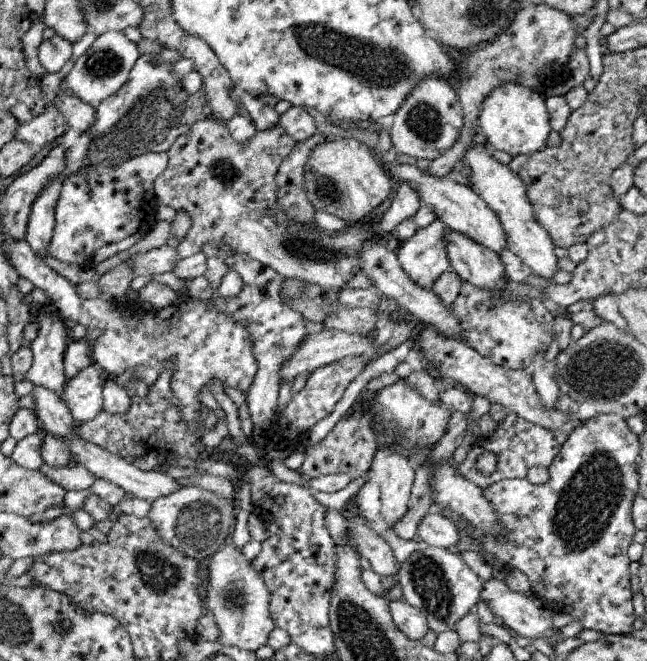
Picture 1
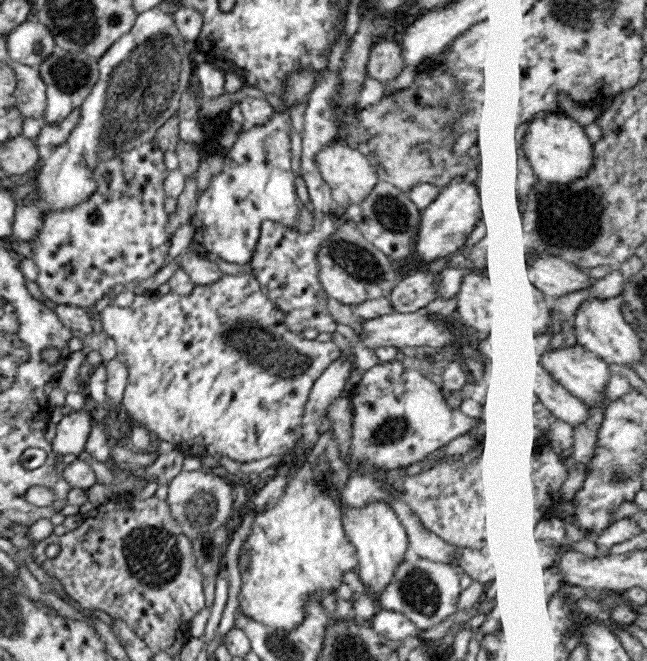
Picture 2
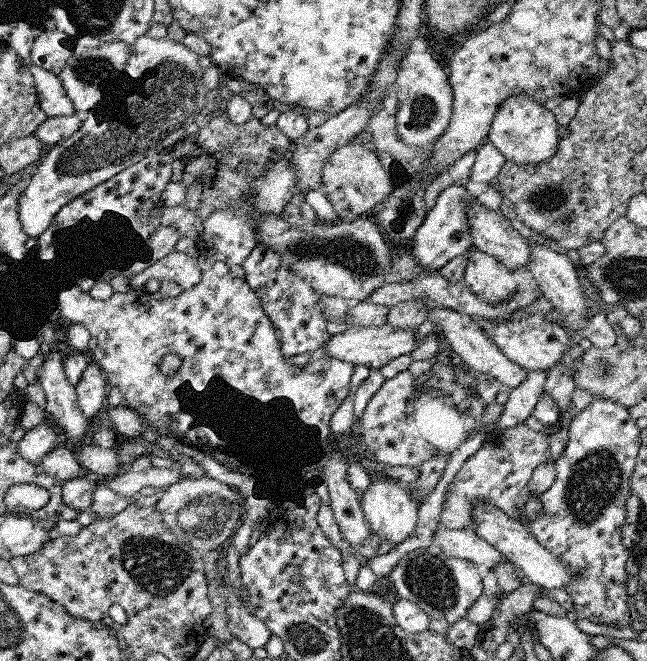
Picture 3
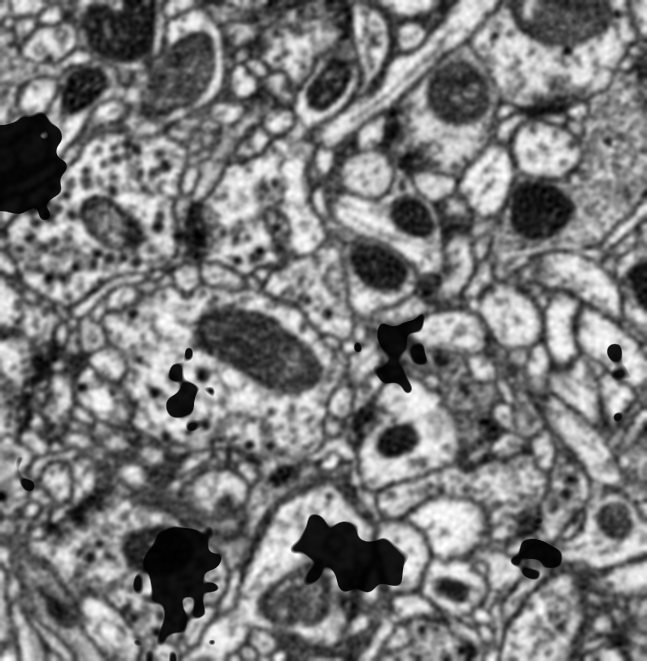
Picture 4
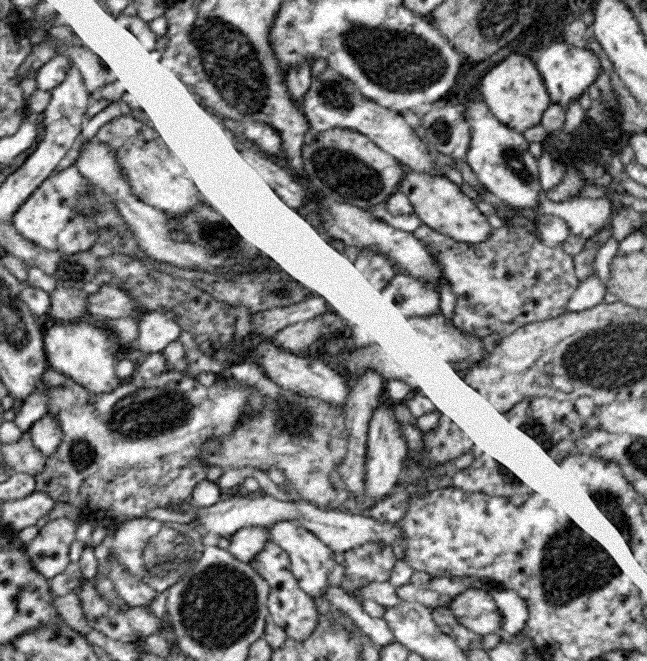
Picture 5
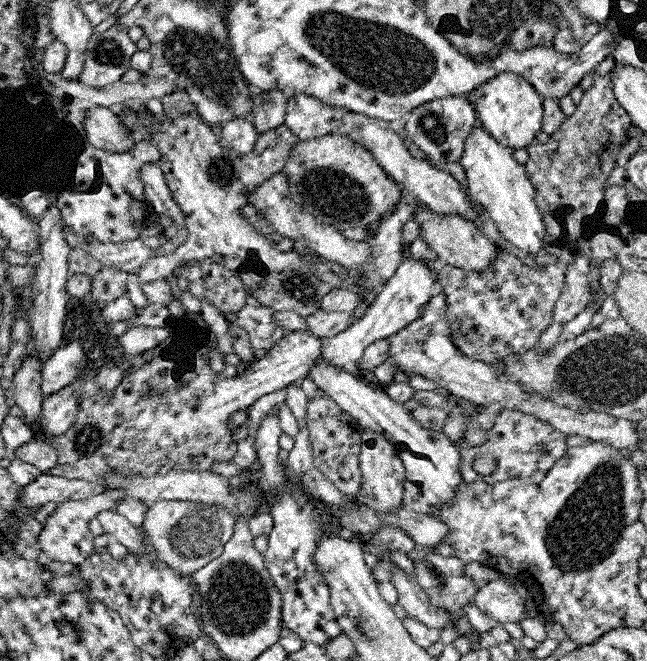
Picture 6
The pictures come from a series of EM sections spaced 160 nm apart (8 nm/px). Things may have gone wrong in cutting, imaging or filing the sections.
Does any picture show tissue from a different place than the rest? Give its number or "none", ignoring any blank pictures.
none

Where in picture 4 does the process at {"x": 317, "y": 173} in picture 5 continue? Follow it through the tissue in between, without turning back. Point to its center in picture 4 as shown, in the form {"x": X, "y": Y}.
{"x": 368, "y": 174}

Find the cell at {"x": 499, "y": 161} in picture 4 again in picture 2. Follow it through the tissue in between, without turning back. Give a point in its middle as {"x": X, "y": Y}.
{"x": 444, "y": 228}

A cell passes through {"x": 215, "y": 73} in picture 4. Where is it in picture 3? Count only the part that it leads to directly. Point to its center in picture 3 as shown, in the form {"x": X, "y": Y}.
{"x": 161, "y": 91}

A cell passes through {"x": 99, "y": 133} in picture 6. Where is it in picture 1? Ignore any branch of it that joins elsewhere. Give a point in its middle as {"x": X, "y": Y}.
{"x": 81, "y": 116}

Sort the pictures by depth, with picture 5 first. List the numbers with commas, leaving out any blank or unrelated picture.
5, 6, 1, 3, 2, 4

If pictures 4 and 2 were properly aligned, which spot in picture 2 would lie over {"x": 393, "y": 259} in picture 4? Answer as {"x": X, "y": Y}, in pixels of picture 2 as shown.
{"x": 380, "y": 259}

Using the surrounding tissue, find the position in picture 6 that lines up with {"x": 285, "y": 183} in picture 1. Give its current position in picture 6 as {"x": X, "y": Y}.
{"x": 285, "y": 186}

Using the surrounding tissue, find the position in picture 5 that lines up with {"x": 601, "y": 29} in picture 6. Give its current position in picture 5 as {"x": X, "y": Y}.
{"x": 611, "y": 19}

